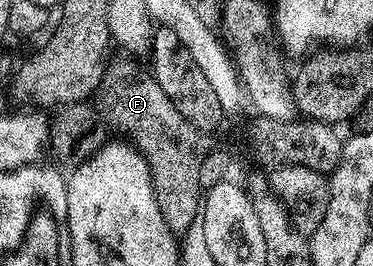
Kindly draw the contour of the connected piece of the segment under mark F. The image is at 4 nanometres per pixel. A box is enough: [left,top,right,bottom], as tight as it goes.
[103,61,206,235]

